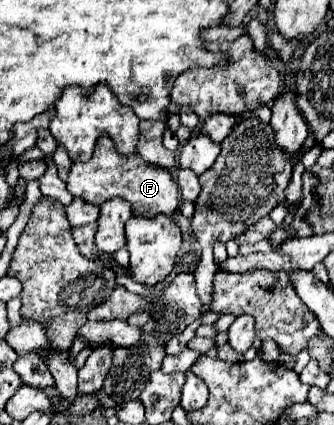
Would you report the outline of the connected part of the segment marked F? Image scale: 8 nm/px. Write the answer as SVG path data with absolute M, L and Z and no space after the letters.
M108 134L100 136L94 154L86 164L72 164L66 188L72 196L78 196L94 206L102 206L112 198L124 198L132 204L132 212L138 216L172 216L180 204L178 184L166 170L154 168L154 164L144 162L138 154L132 154L128 158L120 156Z

